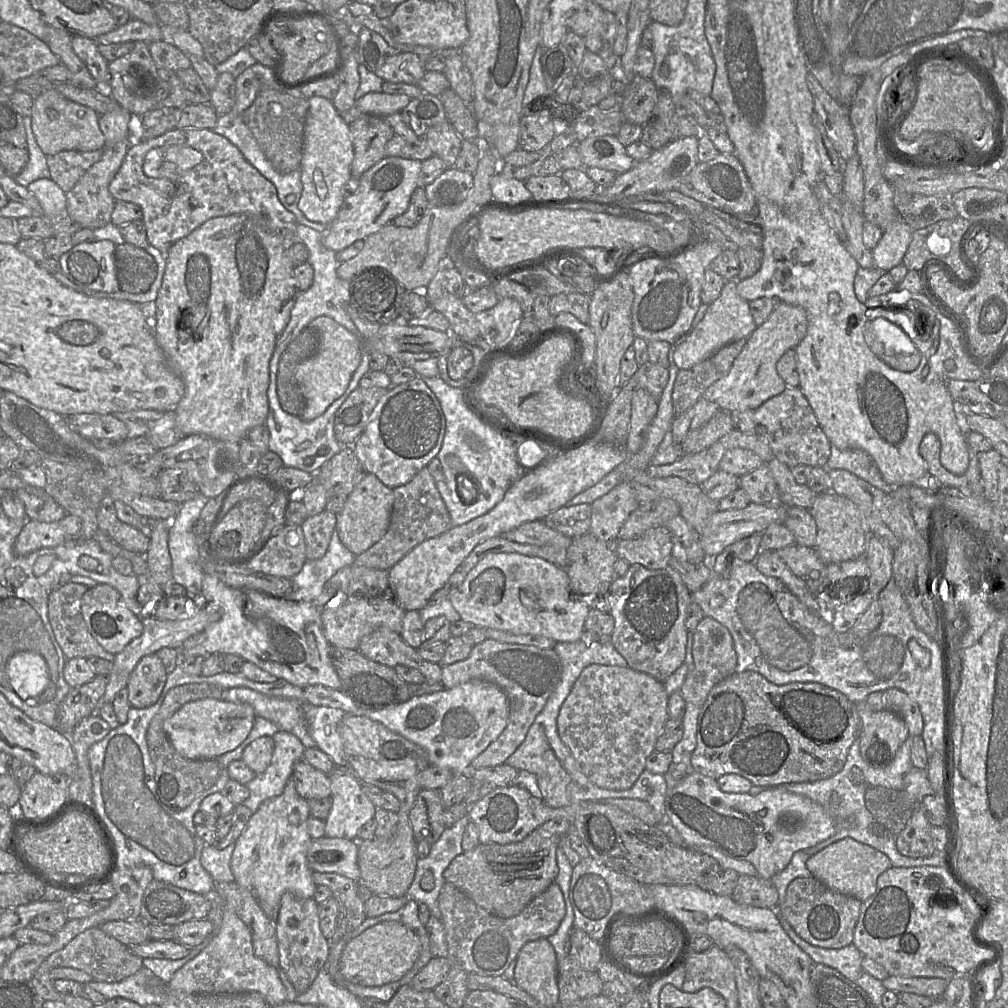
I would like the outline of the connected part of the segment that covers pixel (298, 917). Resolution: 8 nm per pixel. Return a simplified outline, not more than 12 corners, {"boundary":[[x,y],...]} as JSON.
{"boundary":[[282,895],[279,965],[298,994],[330,954],[314,898]]}

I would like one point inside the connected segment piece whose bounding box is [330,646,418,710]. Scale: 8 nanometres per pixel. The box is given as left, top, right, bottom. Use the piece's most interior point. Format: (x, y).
(370, 685)

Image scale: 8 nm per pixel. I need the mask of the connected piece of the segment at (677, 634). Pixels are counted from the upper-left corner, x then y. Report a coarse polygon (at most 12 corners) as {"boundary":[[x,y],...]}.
{"boundary":[[630,565],[606,594],[610,642],[664,682],[684,663],[692,593]]}

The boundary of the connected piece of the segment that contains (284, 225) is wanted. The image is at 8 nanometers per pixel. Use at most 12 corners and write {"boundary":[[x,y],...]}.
{"boundary":[[210,129],[132,142],[109,184],[162,253],[207,220],[295,242],[273,183]]}

